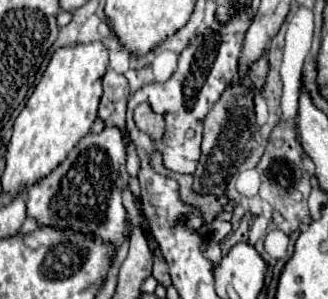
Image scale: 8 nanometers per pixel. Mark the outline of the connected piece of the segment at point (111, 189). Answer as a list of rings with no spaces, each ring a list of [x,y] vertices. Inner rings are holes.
[[[106,126],[100,134],[88,132],[58,168],[28,186],[26,210],[38,224],[86,230],[120,246],[126,236],[126,210],[122,206],[122,190],[126,186],[128,172],[122,132]]]

